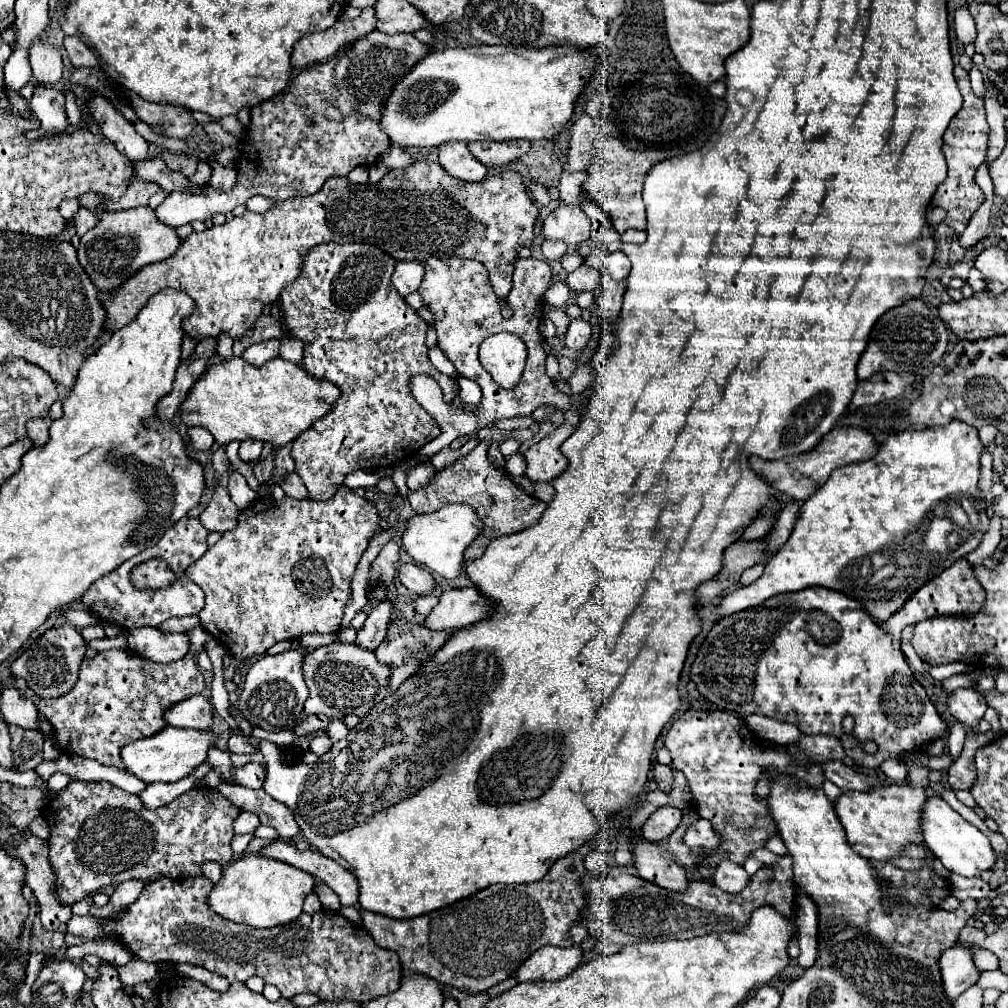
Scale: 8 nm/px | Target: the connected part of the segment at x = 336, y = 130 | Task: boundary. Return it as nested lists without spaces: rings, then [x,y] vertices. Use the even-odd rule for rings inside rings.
[[[373,31],[373,33],[365,35],[365,37],[361,37],[361,39],[351,47],[351,51],[349,51],[345,57],[331,57],[329,61],[325,61],[325,63],[321,63],[321,65],[315,65],[315,67],[311,67],[311,69],[301,71],[301,73],[295,75],[295,79],[293,79],[293,91],[285,91],[283,95],[275,95],[273,99],[269,99],[269,101],[265,101],[265,103],[261,103],[261,105],[257,105],[257,107],[251,109],[251,125],[249,125],[251,137],[249,137],[247,149],[243,151],[241,159],[239,159],[239,163],[237,163],[237,175],[239,175],[239,179],[237,179],[235,189],[229,191],[229,193],[217,191],[217,189],[213,189],[213,187],[209,187],[205,193],[191,193],[191,191],[171,193],[171,195],[167,195],[167,197],[163,199],[163,203],[161,203],[159,207],[155,207],[157,219],[159,219],[161,223],[167,223],[169,227],[179,227],[179,225],[185,225],[185,223],[191,223],[191,221],[207,221],[213,213],[231,211],[233,207],[245,203],[245,201],[247,201],[249,197],[253,197],[253,195],[265,195],[265,197],[269,197],[269,199],[289,199],[289,197],[297,197],[297,195],[301,195],[301,197],[303,197],[303,195],[313,195],[313,193],[317,193],[317,191],[323,187],[323,181],[325,181],[325,179],[329,179],[329,177],[345,177],[351,169],[355,169],[355,167],[359,167],[359,165],[373,165],[375,161],[379,161],[379,155],[391,145],[389,139],[387,139],[387,135],[385,135],[385,133],[379,129],[379,125],[377,125],[377,121],[379,121],[379,111],[381,111],[379,105],[381,105],[383,99],[389,95],[389,89],[393,87],[393,83],[397,81],[397,77],[401,77],[403,71],[409,71],[409,69],[411,69],[421,57],[425,57],[427,53],[429,53],[429,47],[427,47],[425,43],[421,43],[413,33],[395,33],[395,35],[387,35],[387,33],[381,33],[381,31]]]

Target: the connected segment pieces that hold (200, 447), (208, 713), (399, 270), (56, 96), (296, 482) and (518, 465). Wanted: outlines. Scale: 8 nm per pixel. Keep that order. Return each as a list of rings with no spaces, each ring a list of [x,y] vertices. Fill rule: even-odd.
[[[191,427],[189,429],[189,439],[191,439],[191,445],[193,445],[195,451],[209,451],[211,445],[215,443],[213,435],[203,427]]]
[[[193,695],[165,711],[165,721],[171,727],[181,729],[209,729],[213,725],[213,709],[209,699],[203,695]]]
[[[397,263],[395,271],[391,275],[391,283],[399,291],[399,295],[407,297],[409,293],[415,293],[423,281],[423,265],[421,263]]]
[[[39,85],[29,105],[45,131],[63,135],[71,127],[71,123],[67,121],[67,111],[65,111],[65,95],[61,91]]]
[[[291,471],[291,475],[287,475],[287,479],[283,479],[281,489],[285,491],[285,495],[295,497],[295,499],[303,499],[303,497],[307,497],[307,489],[305,489],[301,477],[299,477],[295,471]]]
[[[515,453],[515,455],[511,455],[509,459],[507,459],[507,473],[511,475],[511,477],[521,477],[521,475],[525,475],[525,459],[519,455],[519,453]]]

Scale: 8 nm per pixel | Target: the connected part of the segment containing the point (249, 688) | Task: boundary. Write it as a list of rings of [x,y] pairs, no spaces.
[[[299,647],[273,657],[263,655],[259,661],[255,661],[249,667],[237,709],[251,725],[275,733],[283,729],[295,729],[295,725],[301,723],[303,705],[309,697],[309,689],[301,673],[303,655],[305,655],[305,649]]]

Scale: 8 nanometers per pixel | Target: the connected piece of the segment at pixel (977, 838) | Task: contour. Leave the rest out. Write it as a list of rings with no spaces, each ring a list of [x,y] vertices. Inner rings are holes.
[[[927,797],[921,809],[921,831],[923,841],[929,851],[941,859],[941,863],[957,875],[963,877],[979,877],[981,871],[991,869],[995,865],[997,853],[991,849],[989,839],[971,823],[967,823],[957,811],[953,811],[941,797]]]

